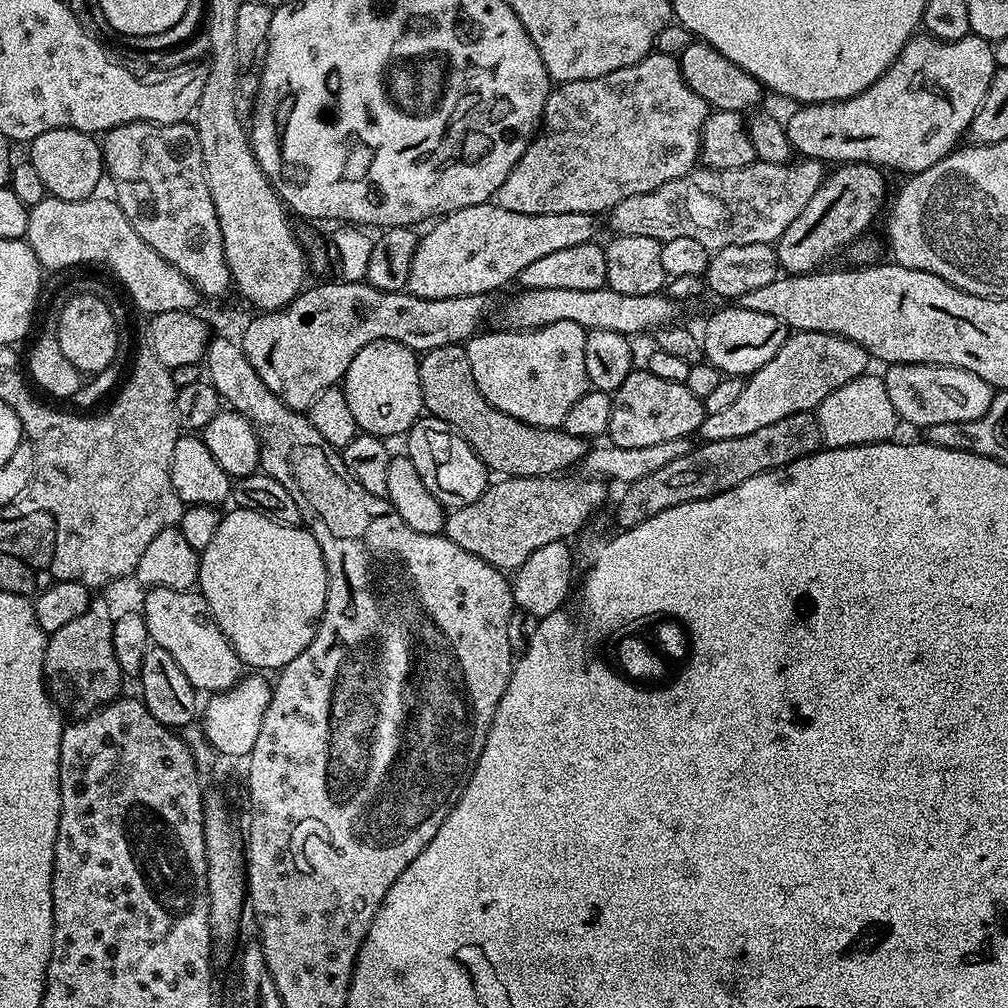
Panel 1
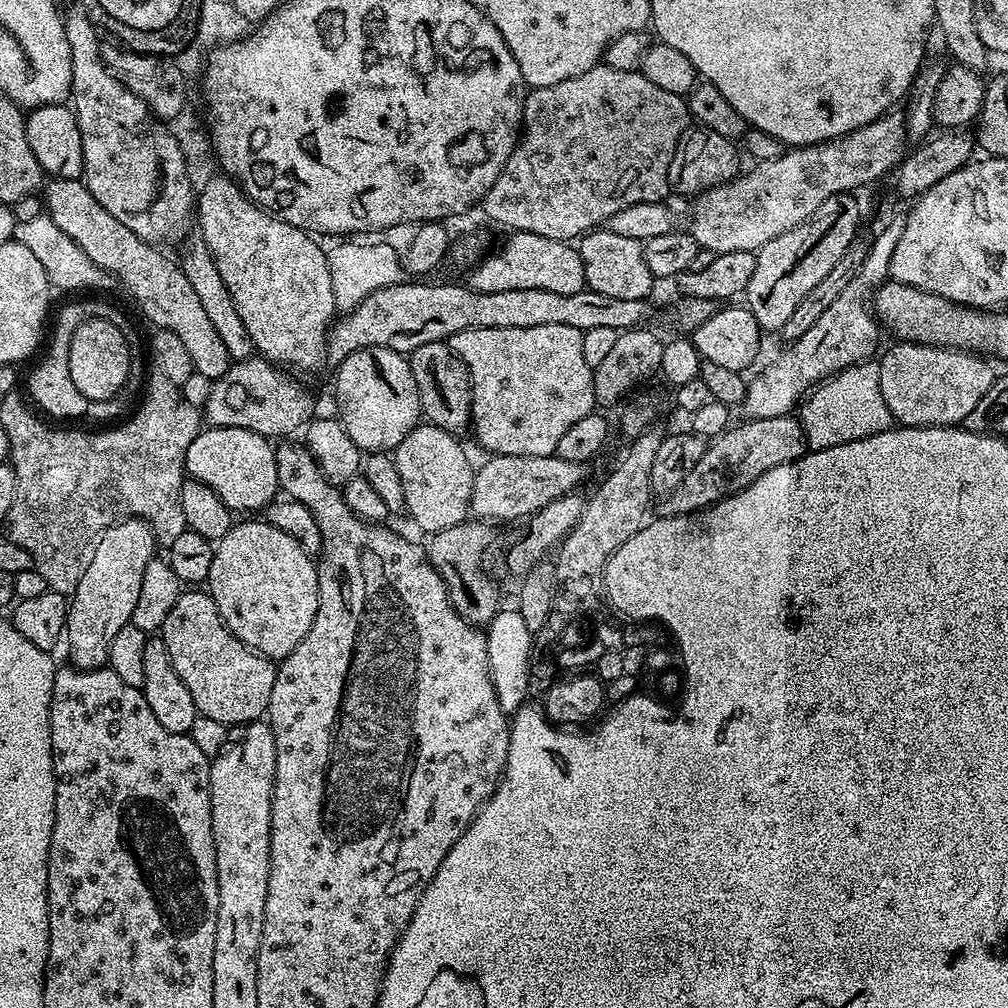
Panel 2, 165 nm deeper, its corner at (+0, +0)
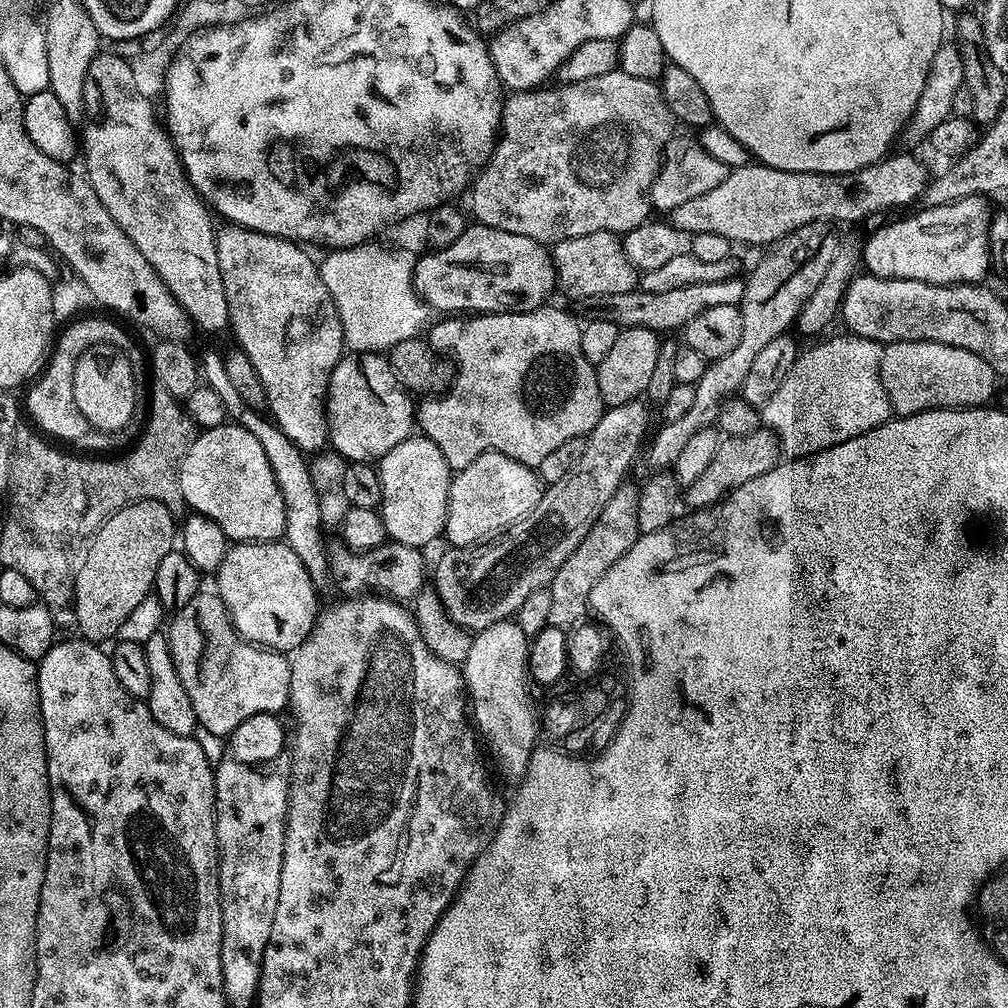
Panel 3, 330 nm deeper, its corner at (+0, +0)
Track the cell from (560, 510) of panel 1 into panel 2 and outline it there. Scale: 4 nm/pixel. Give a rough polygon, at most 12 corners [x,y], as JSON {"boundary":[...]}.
{"boundary":[[487,523],[431,533],[426,555],[469,624],[497,614]]}

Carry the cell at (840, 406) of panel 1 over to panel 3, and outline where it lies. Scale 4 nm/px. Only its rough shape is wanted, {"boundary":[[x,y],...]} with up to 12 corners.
{"boundary":[[882,345],[797,355],[763,427],[813,456],[893,415]]}

